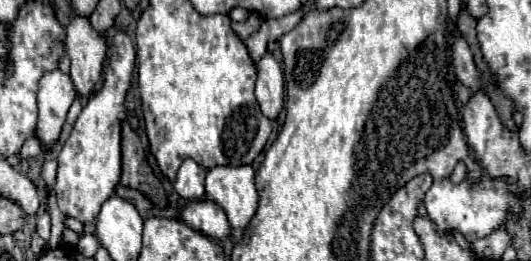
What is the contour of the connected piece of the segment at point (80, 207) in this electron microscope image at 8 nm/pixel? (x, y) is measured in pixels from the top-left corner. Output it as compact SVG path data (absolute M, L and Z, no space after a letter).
M118 30L110 38L110 58L104 70L104 84L86 102L82 114L78 116L74 130L58 154L58 176L56 176L56 196L58 208L84 224L94 222L104 200L108 200L120 182L120 142L122 142L122 122L128 120L126 94L132 88L136 66L136 48L132 38Z

